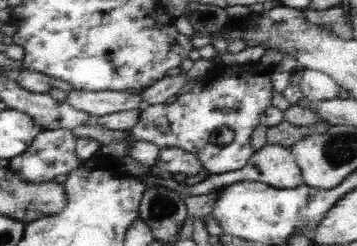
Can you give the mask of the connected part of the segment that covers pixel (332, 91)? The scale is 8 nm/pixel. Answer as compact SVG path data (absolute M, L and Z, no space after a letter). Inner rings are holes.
M302 70L295 80L303 97L312 101L337 98L341 87L328 74L315 70Z

